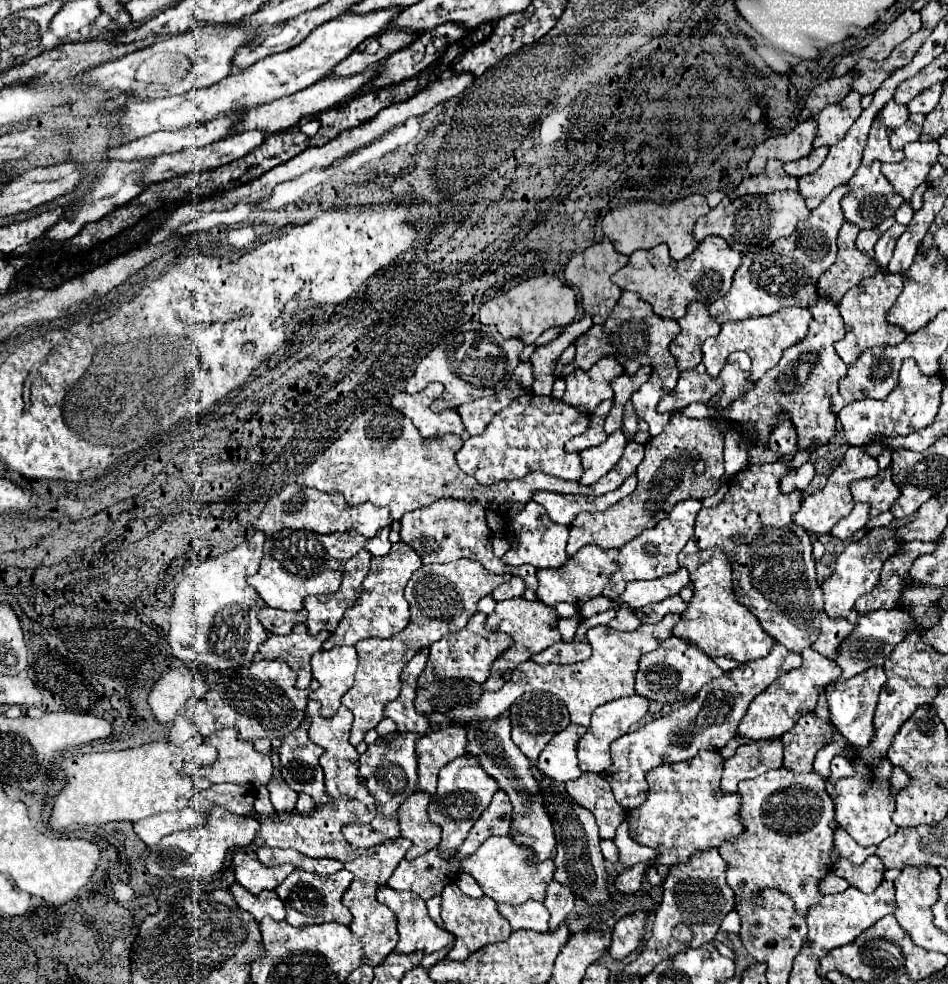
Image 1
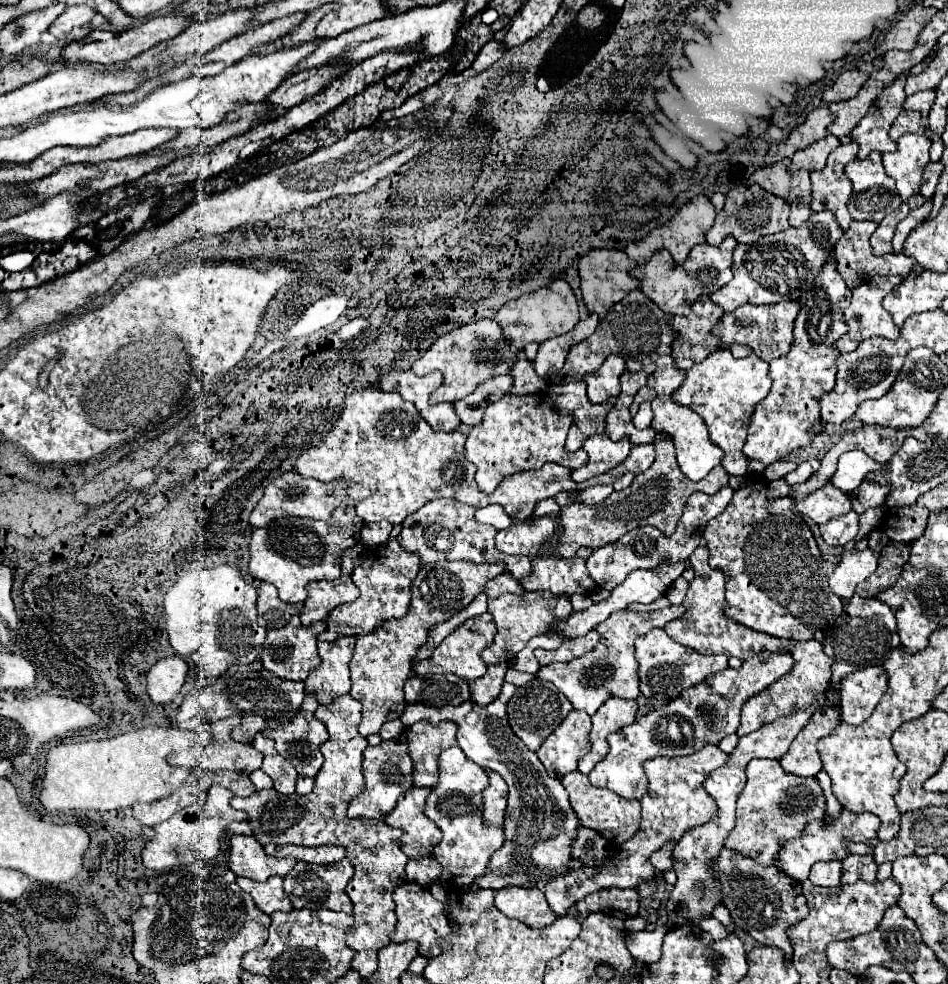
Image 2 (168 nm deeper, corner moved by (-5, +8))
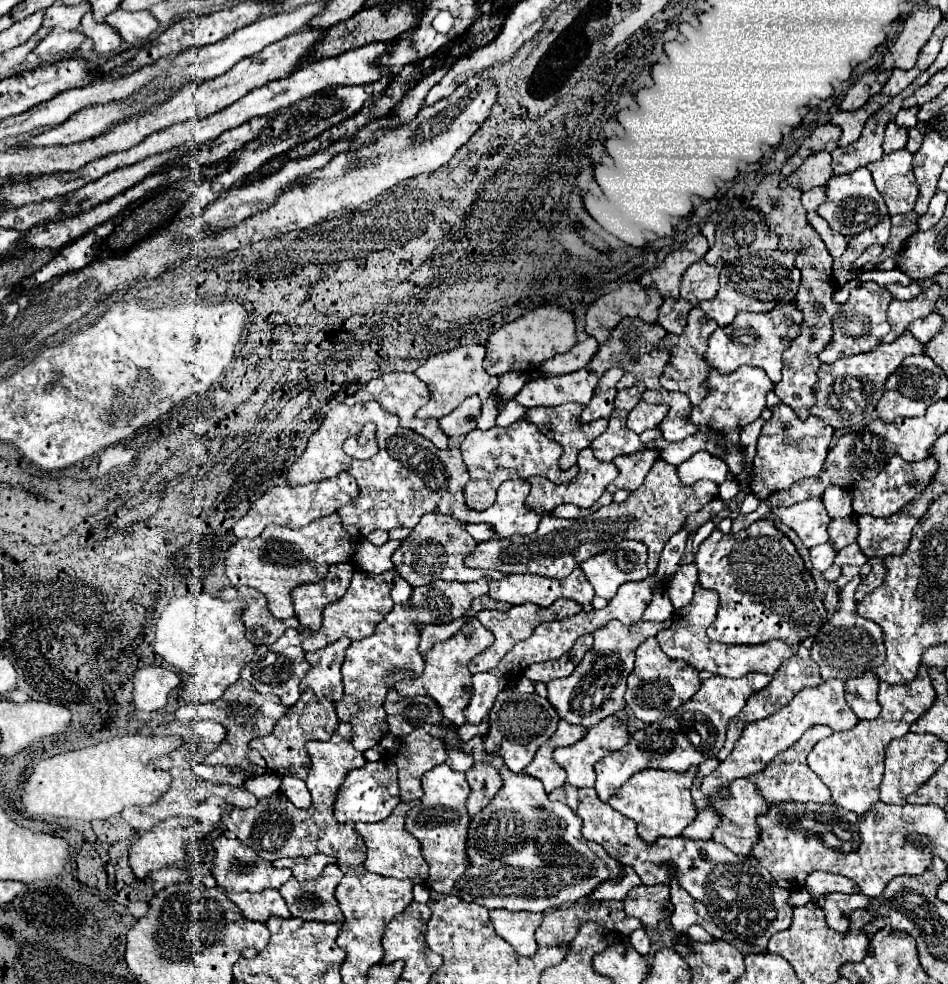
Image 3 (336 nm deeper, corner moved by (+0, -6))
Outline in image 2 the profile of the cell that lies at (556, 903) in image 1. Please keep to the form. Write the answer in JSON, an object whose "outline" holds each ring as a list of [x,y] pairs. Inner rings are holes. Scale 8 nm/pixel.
{"outline":[[[705,746],[705,750],[699,750],[693,756],[683,756],[683,758],[657,756],[645,760],[643,770],[649,784],[647,784],[647,794],[641,798],[641,808],[643,808],[641,830],[629,842],[613,846],[601,866],[579,868],[573,870],[573,874],[567,874],[565,878],[557,878],[545,884],[545,896],[551,910],[557,916],[565,916],[569,906],[585,898],[587,894],[599,892],[603,888],[635,888],[641,878],[653,878],[655,870],[653,864],[649,862],[649,854],[659,850],[659,846],[671,838],[679,840],[687,828],[709,822],[709,818],[713,818],[713,812],[717,812],[713,798],[703,788],[703,780],[711,770],[719,768],[719,762],[725,762],[725,758],[727,754],[723,754],[717,746]]]}

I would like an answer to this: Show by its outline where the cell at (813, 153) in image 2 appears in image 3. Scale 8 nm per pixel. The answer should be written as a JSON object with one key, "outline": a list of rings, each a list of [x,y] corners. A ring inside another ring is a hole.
{"outline":[[[816,152],[804,160],[804,164],[788,176],[788,184],[794,188],[810,190],[832,178],[832,158],[830,152]]]}

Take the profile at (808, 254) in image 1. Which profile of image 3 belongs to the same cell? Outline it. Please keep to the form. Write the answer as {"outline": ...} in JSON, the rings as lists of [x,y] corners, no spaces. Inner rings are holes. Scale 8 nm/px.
{"outline":[[[756,252],[752,256],[742,256],[738,260],[726,262],[720,272],[720,290],[714,300],[702,302],[700,308],[718,322],[718,326],[728,326],[734,316],[742,310],[748,312],[770,312],[784,304],[794,304],[796,292],[800,288],[800,270],[794,266],[798,252]]]}

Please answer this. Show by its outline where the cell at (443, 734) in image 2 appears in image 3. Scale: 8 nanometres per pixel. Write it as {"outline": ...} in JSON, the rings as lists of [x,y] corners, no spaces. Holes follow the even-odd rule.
{"outline":[[[416,728],[412,734],[396,738],[396,744],[390,752],[394,764],[398,766],[402,802],[420,800],[424,794],[420,784],[422,774],[448,758],[444,744],[432,738],[424,728]]]}

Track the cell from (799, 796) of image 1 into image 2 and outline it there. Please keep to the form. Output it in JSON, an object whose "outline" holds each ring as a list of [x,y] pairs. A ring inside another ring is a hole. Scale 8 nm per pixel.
{"outline":[[[753,760],[747,766],[747,784],[737,800],[737,822],[735,822],[735,828],[729,832],[725,846],[739,850],[741,854],[751,856],[753,860],[769,866],[777,862],[781,842],[801,836],[801,830],[811,820],[817,820],[823,816],[825,816],[825,798],[817,778],[797,778],[793,774],[785,774],[785,770],[781,770],[781,764],[777,760]]]}

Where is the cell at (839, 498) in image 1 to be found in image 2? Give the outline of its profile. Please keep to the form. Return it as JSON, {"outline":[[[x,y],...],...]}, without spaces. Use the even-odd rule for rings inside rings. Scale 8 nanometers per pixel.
{"outline":[[[827,482],[823,488],[799,500],[797,510],[809,516],[815,524],[825,524],[835,516],[847,514],[851,510],[851,500],[847,494],[843,494],[831,482]]]}

